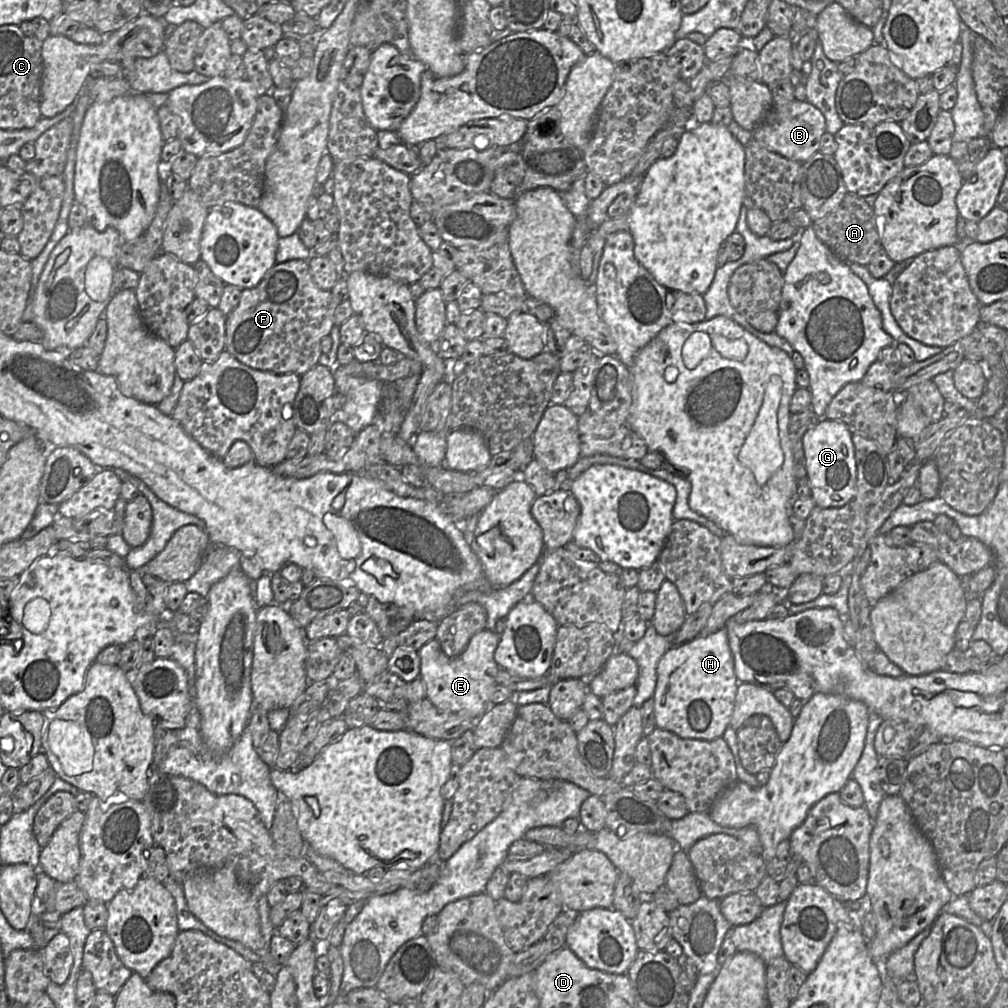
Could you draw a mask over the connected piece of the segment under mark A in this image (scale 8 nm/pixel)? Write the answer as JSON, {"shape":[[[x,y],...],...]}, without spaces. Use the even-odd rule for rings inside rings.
{"shape":[[[848,192],[833,212],[813,222],[812,226],[817,238],[847,263],[867,266],[873,255],[882,248],[874,209],[857,194]]]}

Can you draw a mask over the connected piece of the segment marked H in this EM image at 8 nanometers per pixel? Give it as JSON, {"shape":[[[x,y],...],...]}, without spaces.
{"shape":[[[726,627],[706,637],[672,646],[657,666],[653,699],[656,727],[683,738],[712,740],[728,727],[735,704],[738,678]]]}

